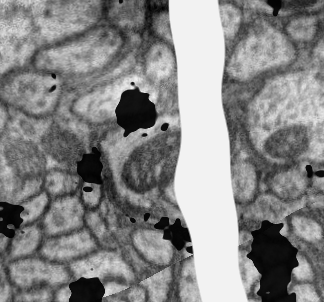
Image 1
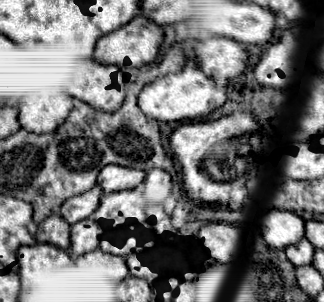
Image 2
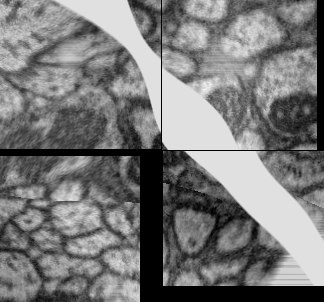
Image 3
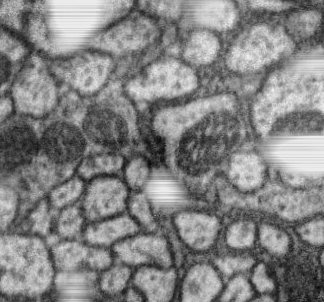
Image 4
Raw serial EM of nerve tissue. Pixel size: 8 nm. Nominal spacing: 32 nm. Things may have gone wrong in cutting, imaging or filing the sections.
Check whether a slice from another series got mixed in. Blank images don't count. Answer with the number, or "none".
none

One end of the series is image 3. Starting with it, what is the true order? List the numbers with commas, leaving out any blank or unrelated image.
3, 4, 1, 2

